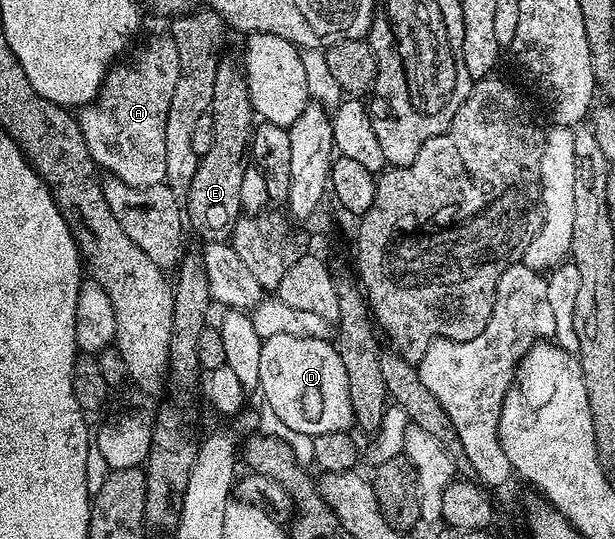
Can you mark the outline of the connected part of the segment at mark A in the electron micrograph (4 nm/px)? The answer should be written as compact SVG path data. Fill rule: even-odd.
M169 37L150 39L135 55L129 55L111 66L101 89L98 90L97 99L83 106L77 112L76 118L84 133L88 153L101 170L103 167L104 170L110 171L106 173L113 178L133 187L151 187L165 180L165 122L168 119L168 107L179 74L180 56L176 53L174 40Z

